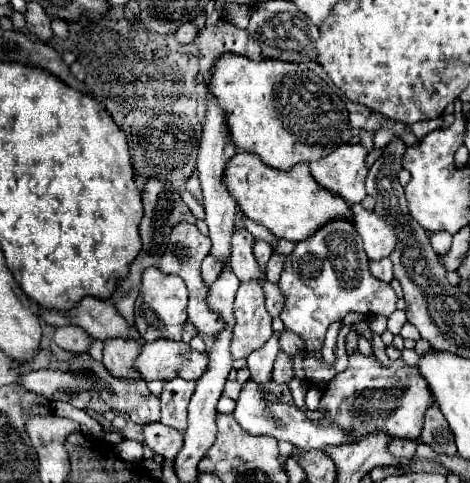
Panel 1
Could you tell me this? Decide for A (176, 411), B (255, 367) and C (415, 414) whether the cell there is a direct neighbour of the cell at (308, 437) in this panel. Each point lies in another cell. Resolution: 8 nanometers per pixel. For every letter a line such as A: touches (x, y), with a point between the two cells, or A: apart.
A: apart
B: touches (255, 381)
C: touches (339, 427)

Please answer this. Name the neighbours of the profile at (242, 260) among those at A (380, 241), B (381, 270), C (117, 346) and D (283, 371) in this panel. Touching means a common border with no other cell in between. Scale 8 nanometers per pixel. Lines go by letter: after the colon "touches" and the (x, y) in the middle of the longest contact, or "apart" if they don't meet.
A: apart
B: apart
C: apart
D: apart

